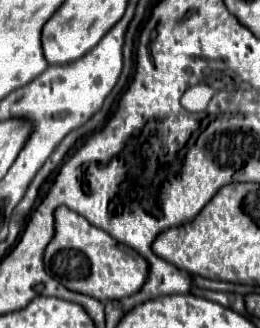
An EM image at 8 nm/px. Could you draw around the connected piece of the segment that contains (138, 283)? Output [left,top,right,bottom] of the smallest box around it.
[44,206,148,302]

